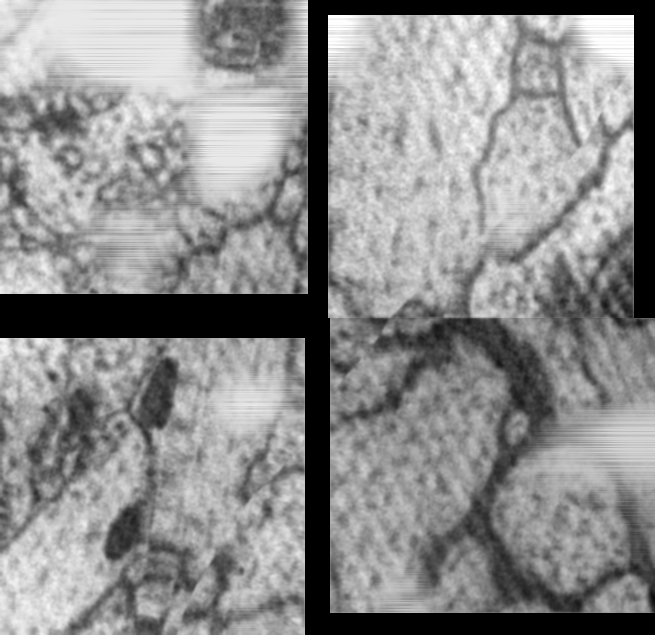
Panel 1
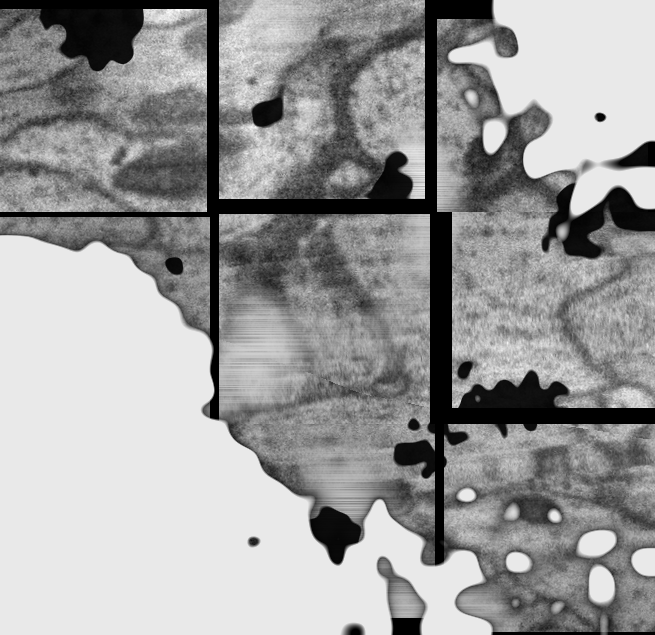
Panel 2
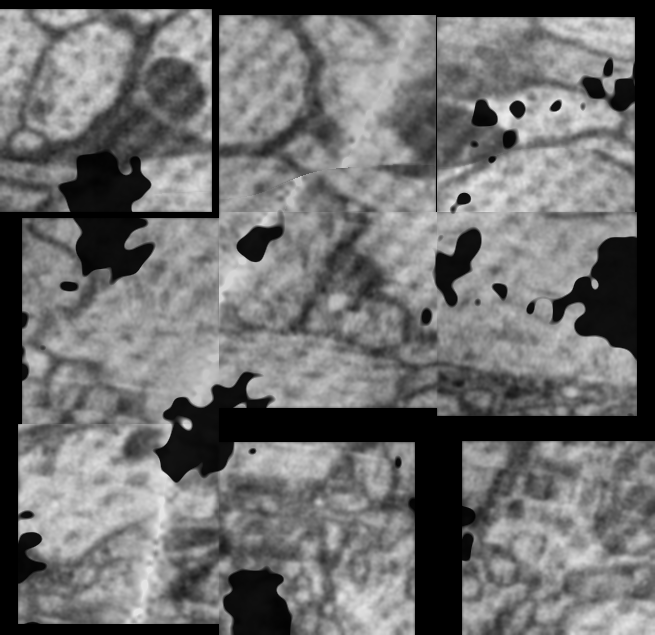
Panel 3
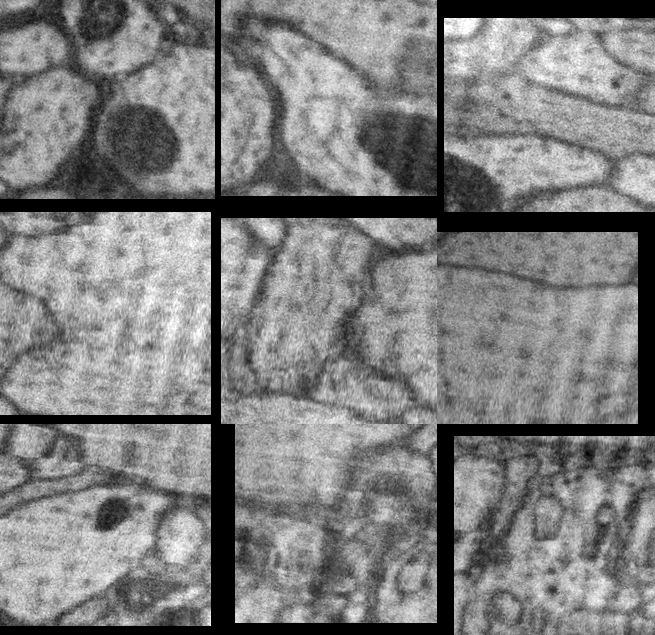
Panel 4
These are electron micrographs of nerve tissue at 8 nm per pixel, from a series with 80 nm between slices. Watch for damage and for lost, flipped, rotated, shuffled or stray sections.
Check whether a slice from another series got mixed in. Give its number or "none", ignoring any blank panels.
none

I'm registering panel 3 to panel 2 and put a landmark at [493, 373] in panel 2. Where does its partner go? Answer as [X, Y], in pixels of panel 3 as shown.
[178, 336]

